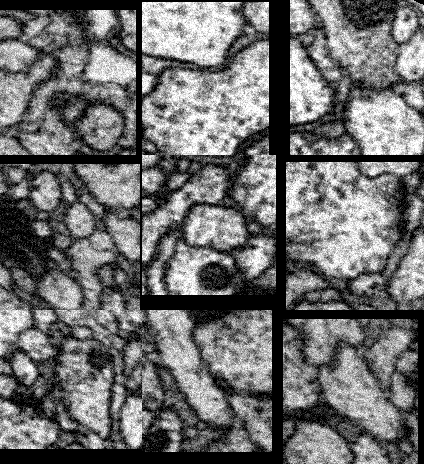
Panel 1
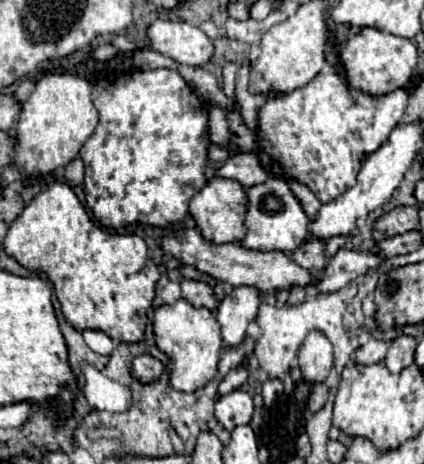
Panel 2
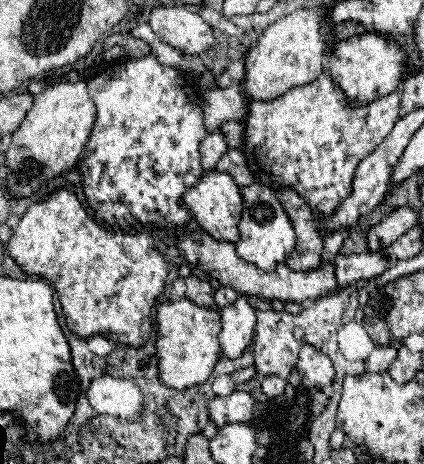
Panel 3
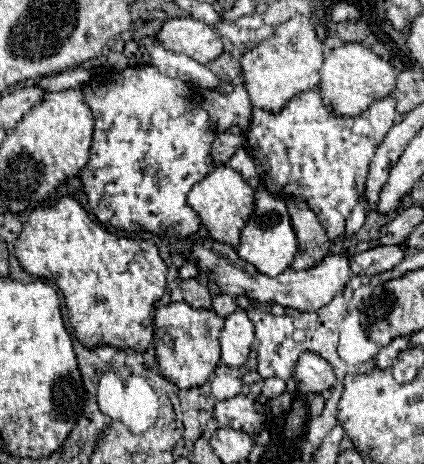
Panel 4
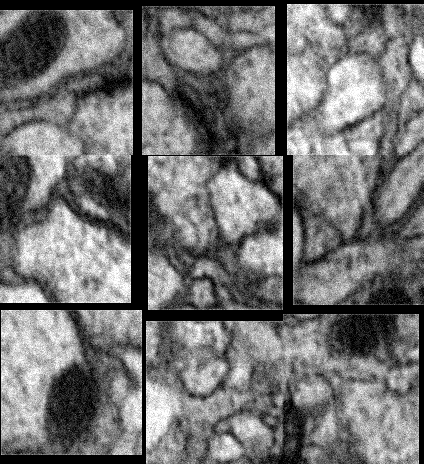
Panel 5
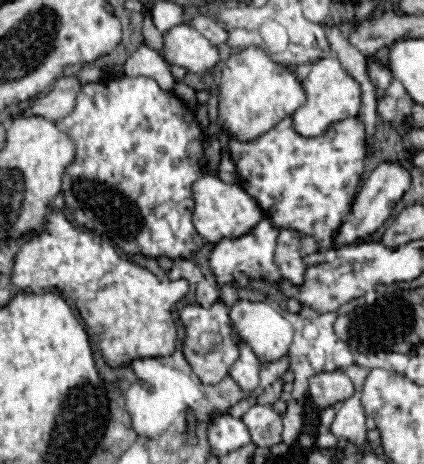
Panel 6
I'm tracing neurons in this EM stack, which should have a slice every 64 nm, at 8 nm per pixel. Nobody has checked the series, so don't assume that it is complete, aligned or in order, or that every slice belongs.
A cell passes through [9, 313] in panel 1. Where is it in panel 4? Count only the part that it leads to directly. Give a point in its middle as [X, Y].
[410, 429]

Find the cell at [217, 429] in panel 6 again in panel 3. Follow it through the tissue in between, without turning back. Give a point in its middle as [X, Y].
[234, 445]

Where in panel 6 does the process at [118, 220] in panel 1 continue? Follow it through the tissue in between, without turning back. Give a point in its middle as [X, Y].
[245, 372]

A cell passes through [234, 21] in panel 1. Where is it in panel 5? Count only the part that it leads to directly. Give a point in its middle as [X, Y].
[15, 365]

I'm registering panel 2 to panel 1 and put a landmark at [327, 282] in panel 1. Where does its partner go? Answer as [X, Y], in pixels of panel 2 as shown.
[212, 116]

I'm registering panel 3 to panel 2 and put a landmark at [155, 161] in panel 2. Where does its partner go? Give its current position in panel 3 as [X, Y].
[154, 153]

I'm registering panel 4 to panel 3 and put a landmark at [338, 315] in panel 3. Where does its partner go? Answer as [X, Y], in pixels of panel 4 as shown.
[339, 312]

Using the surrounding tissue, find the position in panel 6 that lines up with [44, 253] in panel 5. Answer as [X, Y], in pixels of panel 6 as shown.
[39, 261]

